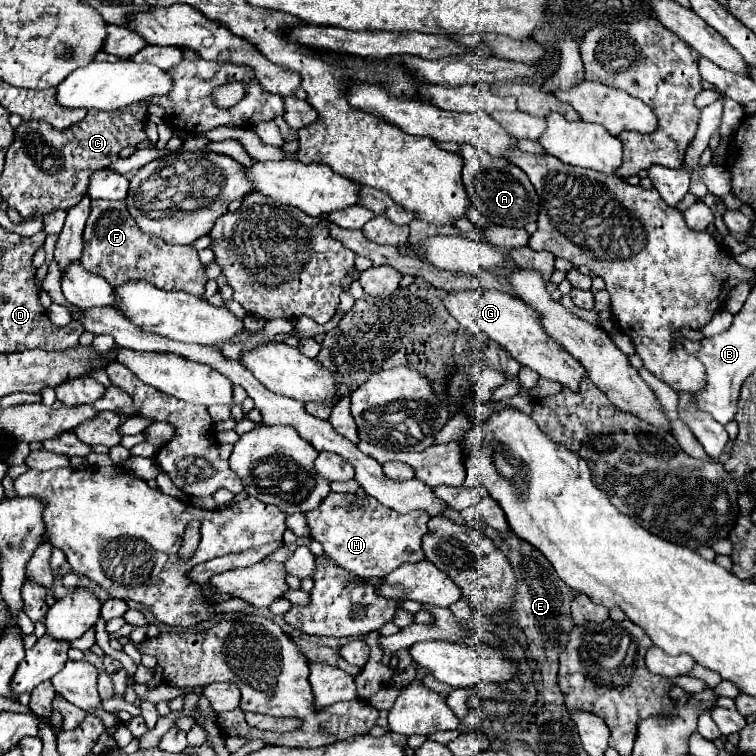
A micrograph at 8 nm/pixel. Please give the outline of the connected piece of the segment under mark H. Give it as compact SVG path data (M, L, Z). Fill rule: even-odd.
M330 492L330 496L326 496L322 500L322 504L318 508L314 508L312 512L306 514L308 518L308 526L312 532L312 538L318 540L326 554L344 570L348 570L350 574L358 576L358 578L384 578L386 574L390 574L392 570L396 570L402 564L416 564L424 558L422 554L422 536L428 532L428 520L430 516L426 512L410 512L400 516L398 512L392 512L390 508L384 508L376 498L366 496L364 500L358 498L356 494L334 494Z

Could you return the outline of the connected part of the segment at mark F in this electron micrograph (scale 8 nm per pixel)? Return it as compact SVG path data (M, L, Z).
M92 200L90 218L84 228L84 252L80 262L84 270L102 276L112 286L122 286L130 280L146 280L162 290L182 290L202 296L208 280L194 246L174 246L156 236L144 234L124 202Z

